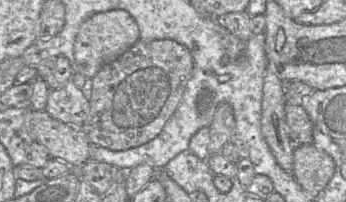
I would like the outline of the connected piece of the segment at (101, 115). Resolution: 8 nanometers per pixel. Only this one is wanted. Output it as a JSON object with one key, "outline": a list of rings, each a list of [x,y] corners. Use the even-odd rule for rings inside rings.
{"outline":[[[139,39],[94,76],[89,114],[80,129],[92,145],[113,151],[148,143],[161,133],[178,108],[193,68],[190,50],[178,42]]]}

